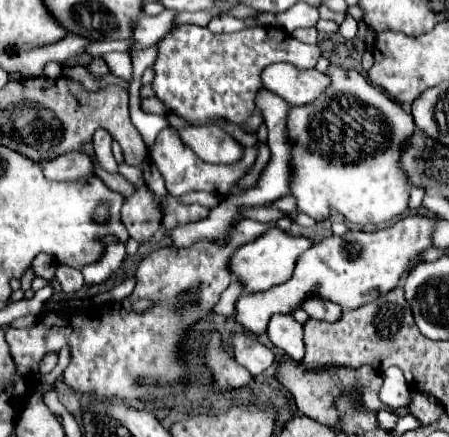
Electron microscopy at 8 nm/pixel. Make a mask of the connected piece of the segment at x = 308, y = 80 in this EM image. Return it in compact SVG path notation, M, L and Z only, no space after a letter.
M272 63L264 67L260 79L266 89L280 95L290 105L310 103L328 87L328 77L324 73L316 69L298 69L292 63Z

